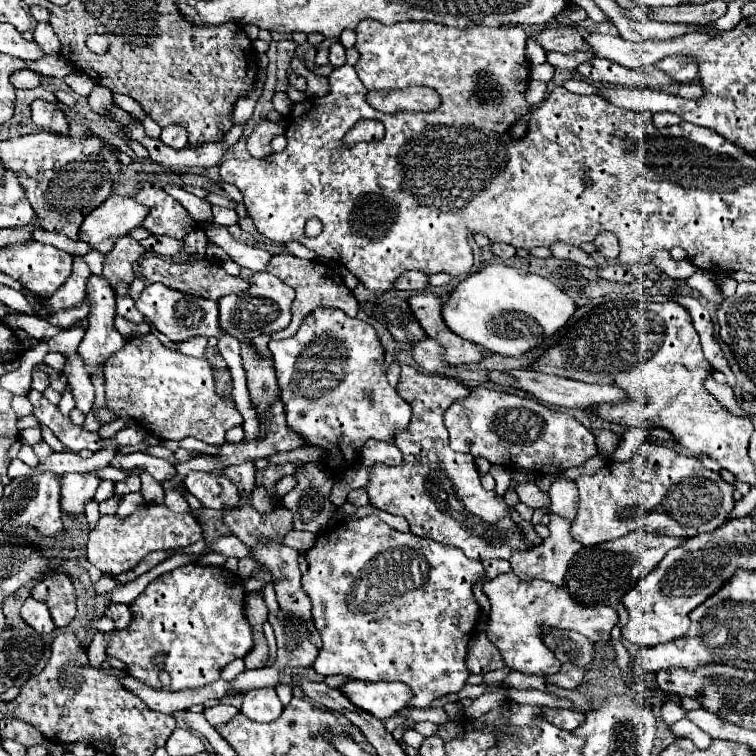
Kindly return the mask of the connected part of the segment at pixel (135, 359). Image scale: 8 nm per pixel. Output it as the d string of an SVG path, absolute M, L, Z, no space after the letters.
M155 334L127 338L127 346L105 362L107 410L115 416L133 418L143 430L161 440L183 440L193 436L205 444L221 446L225 432L241 426L243 418L235 402L223 400L215 392L215 378L209 358L217 352L207 350L207 358L191 358L165 348Z

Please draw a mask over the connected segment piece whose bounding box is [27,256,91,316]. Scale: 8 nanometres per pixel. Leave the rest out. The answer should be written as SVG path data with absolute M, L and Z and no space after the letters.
M75 256L71 276L51 298L31 296L27 300L41 316L53 314L57 310L63 310L63 308L69 308L69 306L75 306L75 304L81 304L81 300L85 298L85 292L87 292L87 288L85 288L87 286L87 274L91 274L91 272L85 264L83 256Z

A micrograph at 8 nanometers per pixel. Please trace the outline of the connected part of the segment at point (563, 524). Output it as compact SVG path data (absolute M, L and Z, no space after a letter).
M549 514L551 522L551 536L543 540L541 546L535 546L531 550L515 550L515 554L509 558L513 572L527 580L545 580L553 582L557 586L565 584L565 572L571 564L571 558L581 550L581 544L575 542L569 534L571 524L563 520L557 514Z

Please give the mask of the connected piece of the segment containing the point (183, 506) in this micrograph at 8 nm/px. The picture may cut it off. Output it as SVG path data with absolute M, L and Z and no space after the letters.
M171 490L164 495L165 505L175 513L187 513L190 511L187 501L177 490Z

